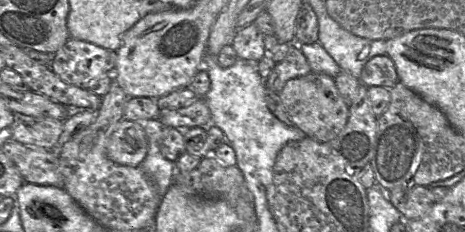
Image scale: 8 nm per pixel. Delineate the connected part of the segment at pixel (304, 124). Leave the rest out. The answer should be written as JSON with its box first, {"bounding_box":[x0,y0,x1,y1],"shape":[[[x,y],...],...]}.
{"bounding_box":[279,72,350,142],"shape":[[[310,72],[291,79],[285,84],[279,96],[293,126],[318,142],[328,142],[336,138],[348,121],[350,107],[340,95],[335,78],[327,74]]]}

